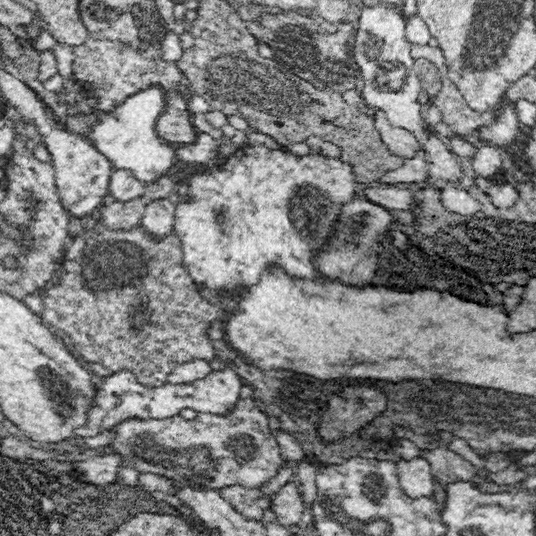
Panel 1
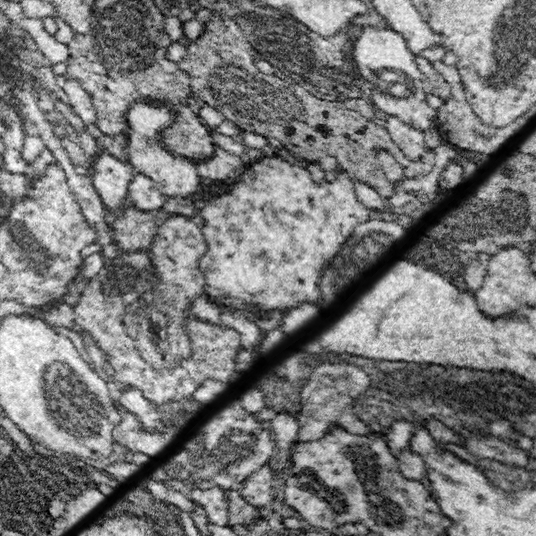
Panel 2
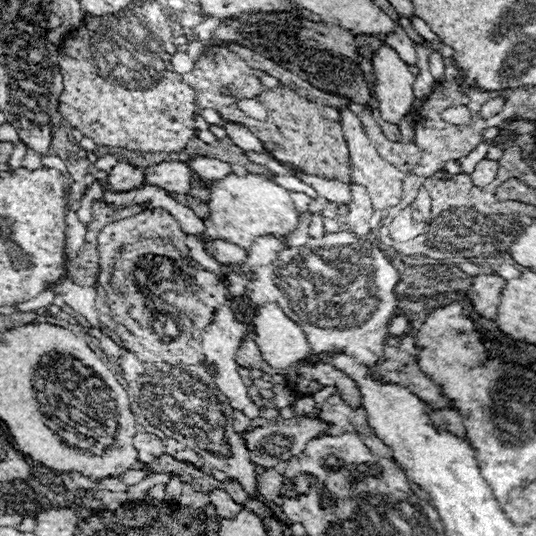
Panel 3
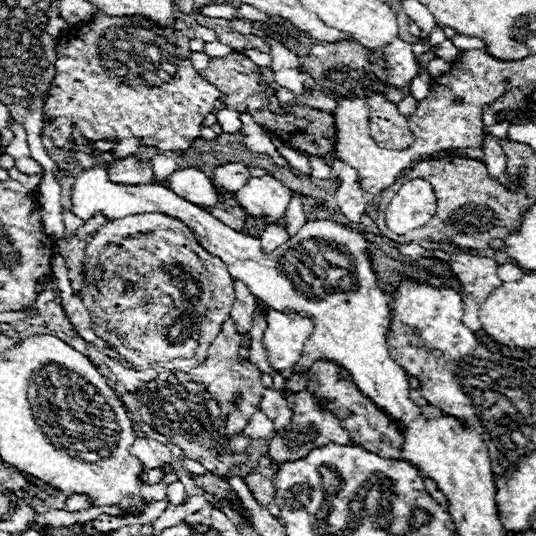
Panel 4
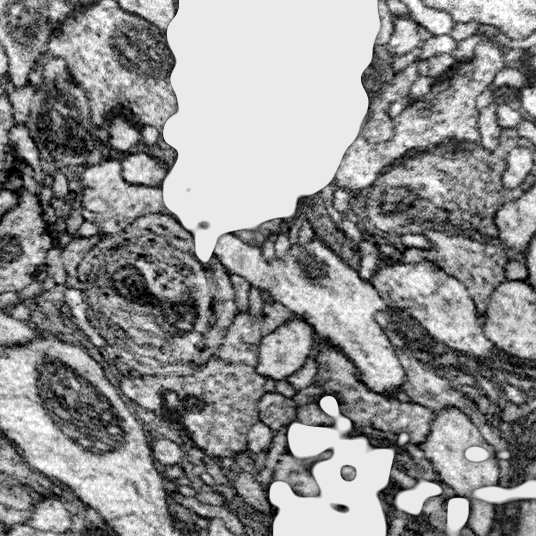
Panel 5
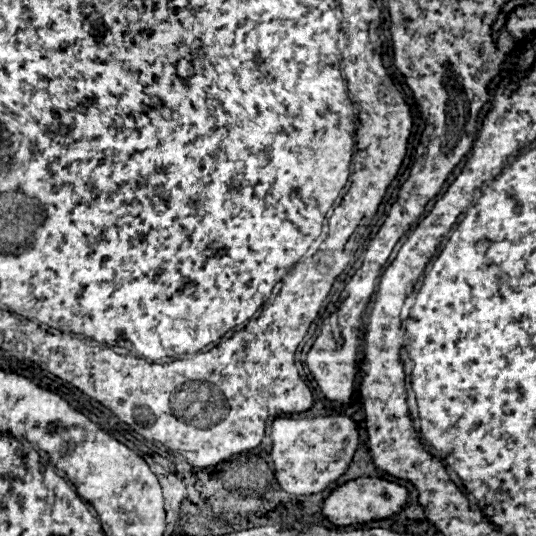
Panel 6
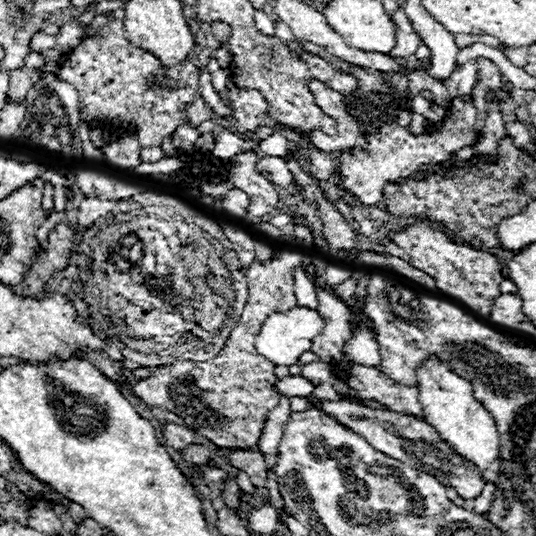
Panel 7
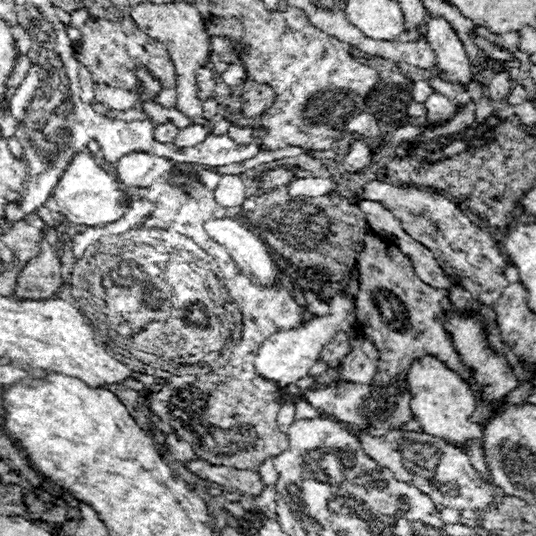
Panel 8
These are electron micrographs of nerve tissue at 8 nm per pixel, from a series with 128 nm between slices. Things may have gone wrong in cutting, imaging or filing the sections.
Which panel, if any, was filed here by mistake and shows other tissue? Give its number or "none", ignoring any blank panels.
6

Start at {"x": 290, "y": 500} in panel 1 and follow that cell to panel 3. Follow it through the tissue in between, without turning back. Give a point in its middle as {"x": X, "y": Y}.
{"x": 269, "y": 483}

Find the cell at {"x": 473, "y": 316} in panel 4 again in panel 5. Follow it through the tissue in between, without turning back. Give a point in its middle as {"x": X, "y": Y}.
{"x": 480, "y": 269}

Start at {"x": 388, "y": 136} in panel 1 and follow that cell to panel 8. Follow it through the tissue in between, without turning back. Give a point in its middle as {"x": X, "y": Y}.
{"x": 412, "y": 7}

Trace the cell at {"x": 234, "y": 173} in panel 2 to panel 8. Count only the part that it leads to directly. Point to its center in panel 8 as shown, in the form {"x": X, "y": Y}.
{"x": 229, "y": 192}

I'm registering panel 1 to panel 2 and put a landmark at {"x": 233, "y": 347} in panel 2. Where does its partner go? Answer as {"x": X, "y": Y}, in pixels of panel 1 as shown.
{"x": 214, "y": 325}

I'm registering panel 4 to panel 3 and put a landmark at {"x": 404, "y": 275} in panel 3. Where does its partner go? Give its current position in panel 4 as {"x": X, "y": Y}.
{"x": 401, "y": 265}

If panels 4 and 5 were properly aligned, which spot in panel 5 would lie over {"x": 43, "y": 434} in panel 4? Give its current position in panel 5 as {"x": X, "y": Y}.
{"x": 54, "y": 427}

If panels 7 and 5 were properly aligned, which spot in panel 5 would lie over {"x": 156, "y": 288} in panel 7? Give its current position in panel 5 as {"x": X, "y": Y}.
{"x": 150, "y": 303}

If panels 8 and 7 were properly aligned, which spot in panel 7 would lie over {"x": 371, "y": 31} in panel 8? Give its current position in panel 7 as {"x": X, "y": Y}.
{"x": 367, "y": 41}

